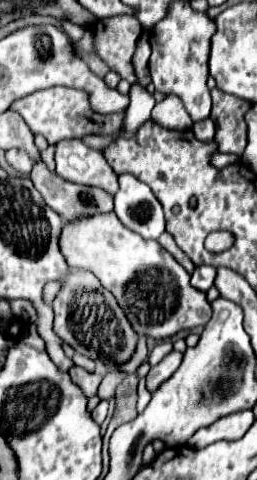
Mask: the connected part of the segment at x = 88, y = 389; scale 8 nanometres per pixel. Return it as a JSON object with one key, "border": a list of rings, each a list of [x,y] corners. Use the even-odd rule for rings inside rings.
{"border":[[[75,365],[75,367],[69,371],[69,375],[71,375],[71,381],[85,393],[87,399],[91,399],[91,397],[97,395],[99,383],[101,383],[101,379],[103,379],[101,373],[87,373],[85,369],[81,369],[81,367]]]}

